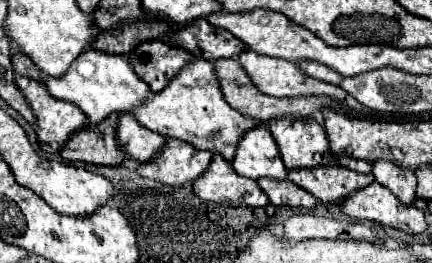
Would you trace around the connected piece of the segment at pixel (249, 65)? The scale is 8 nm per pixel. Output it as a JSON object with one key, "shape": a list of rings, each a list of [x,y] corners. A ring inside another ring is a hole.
{"shape":[[[242,51],[238,55],[238,61],[240,65],[244,67],[244,71],[248,73],[248,77],[252,79],[252,83],[260,89],[260,93],[264,95],[272,95],[272,97],[296,97],[296,95],[330,95],[334,99],[338,99],[342,105],[354,109],[354,111],[362,111],[362,105],[350,97],[342,87],[336,87],[336,85],[330,85],[330,83],[324,83],[324,81],[318,81],[318,79],[312,79],[312,77],[306,77],[296,63],[292,61],[286,61],[286,59],[276,59],[276,57],[268,57],[268,55],[260,55],[256,51]]]}

